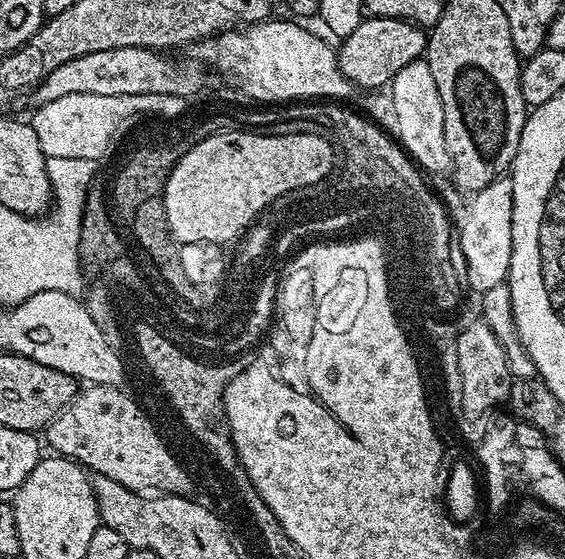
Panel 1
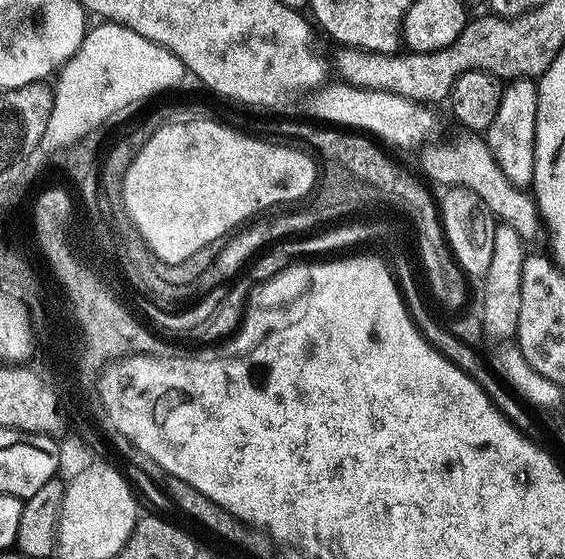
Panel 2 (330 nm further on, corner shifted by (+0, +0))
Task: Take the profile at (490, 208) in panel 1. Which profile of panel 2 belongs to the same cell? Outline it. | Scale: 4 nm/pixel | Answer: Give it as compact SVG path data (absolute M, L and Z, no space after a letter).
M517 77L504 87L502 102L494 122L485 133L488 148L494 154L502 174L518 188L527 189L532 183L534 174L534 146L536 145L537 124L537 83L529 77Z

